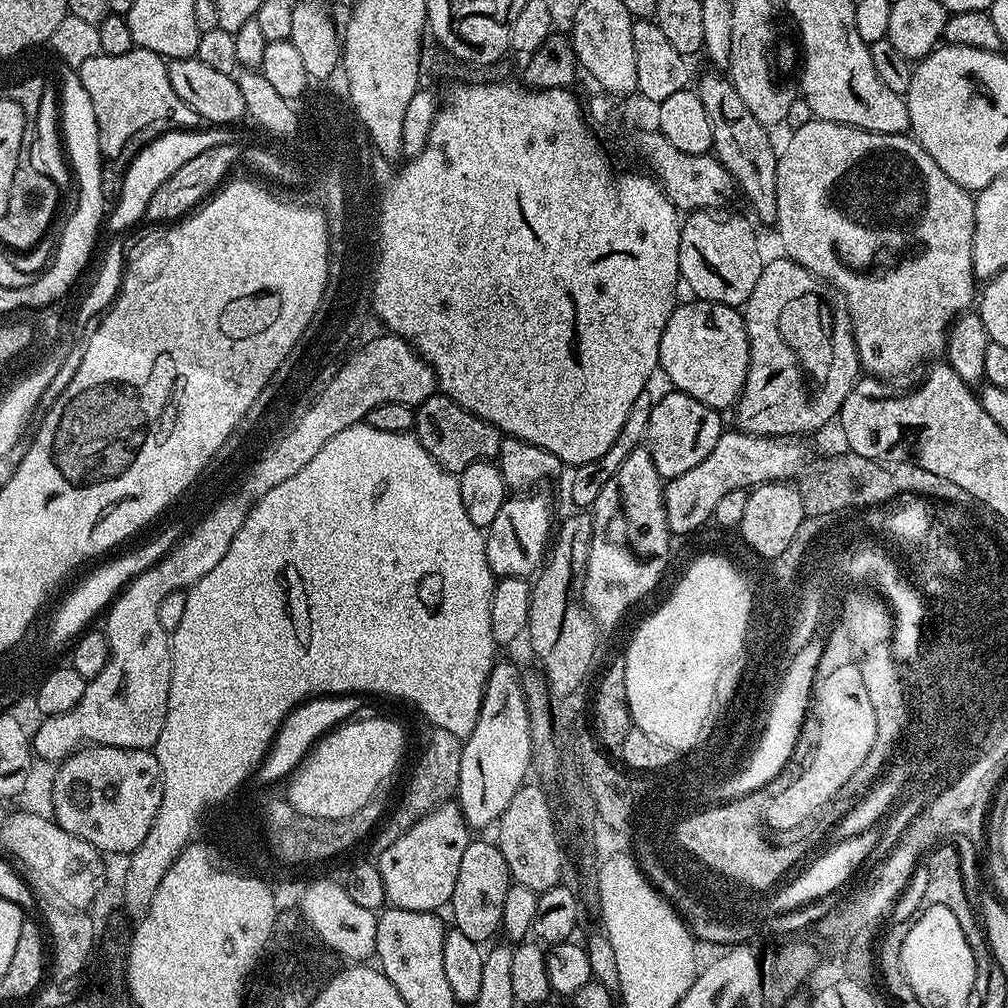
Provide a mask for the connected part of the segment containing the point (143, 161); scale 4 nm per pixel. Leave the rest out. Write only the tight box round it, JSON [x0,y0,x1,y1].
[106,126,237,234]

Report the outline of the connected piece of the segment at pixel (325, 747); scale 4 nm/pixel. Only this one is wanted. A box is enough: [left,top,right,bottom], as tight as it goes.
[286,716,404,819]

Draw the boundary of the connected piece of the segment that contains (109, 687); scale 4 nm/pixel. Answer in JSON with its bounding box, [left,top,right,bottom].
[30,612,172,762]

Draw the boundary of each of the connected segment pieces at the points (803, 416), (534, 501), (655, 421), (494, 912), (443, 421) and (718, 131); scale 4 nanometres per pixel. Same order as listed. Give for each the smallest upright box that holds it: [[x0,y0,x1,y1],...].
[[734,259,862,438],[486,490,554,578],[646,390,722,482],[450,839,512,946],[414,394,502,474],[698,71,778,226]]

